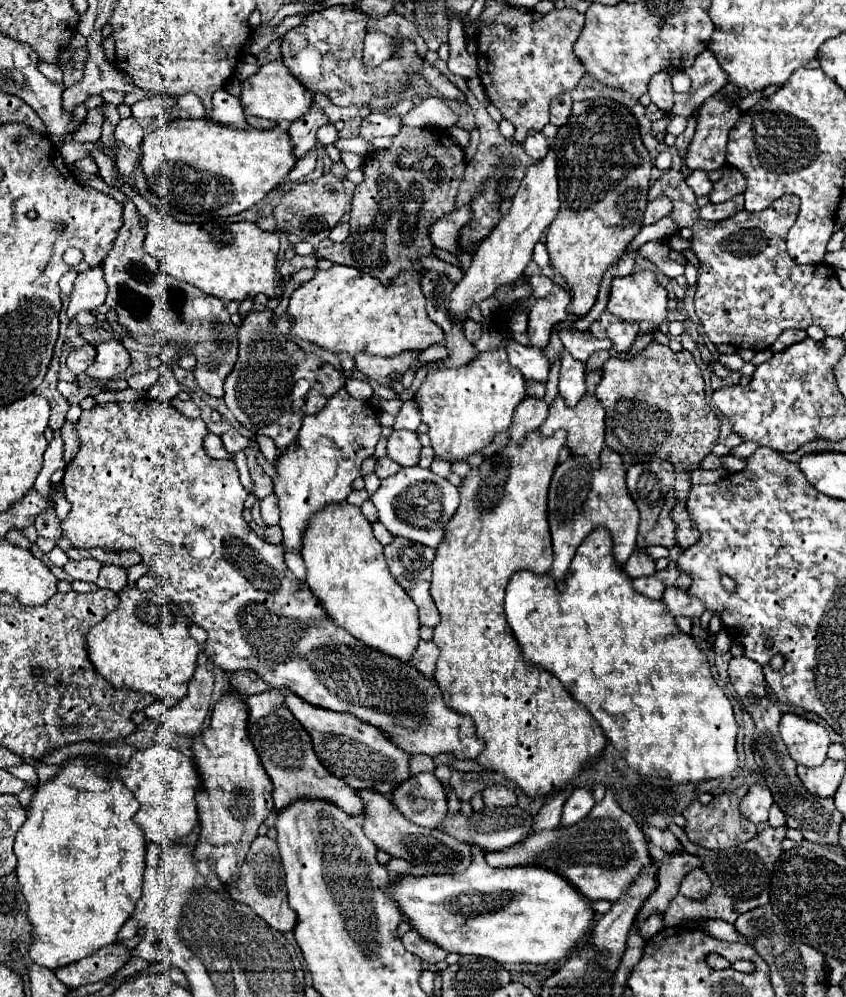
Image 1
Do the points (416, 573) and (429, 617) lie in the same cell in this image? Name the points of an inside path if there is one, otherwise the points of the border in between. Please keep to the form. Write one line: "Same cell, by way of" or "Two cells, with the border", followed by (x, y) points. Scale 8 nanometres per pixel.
Same cell, by way of (421, 595)

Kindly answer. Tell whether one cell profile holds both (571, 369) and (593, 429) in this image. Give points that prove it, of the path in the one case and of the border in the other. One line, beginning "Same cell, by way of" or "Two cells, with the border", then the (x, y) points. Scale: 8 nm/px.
Two cells, with the border (559, 395), (564, 399), (564, 402), (567, 403), (569, 407), (576, 406), (576, 404), (580, 401), (580, 398), (584, 397), (585, 377), (587, 373)

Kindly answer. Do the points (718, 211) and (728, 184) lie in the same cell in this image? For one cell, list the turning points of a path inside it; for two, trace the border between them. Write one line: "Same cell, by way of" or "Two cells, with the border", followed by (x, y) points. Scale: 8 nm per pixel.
Two cells, with the border (710, 203), (721, 204), (727, 202), (728, 200), (733, 200), (735, 197), (742, 196)

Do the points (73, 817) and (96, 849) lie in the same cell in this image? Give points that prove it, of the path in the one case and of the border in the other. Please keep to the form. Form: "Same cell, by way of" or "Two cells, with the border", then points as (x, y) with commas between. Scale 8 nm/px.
Same cell, by way of (73, 826), (86, 836), (94, 851)

